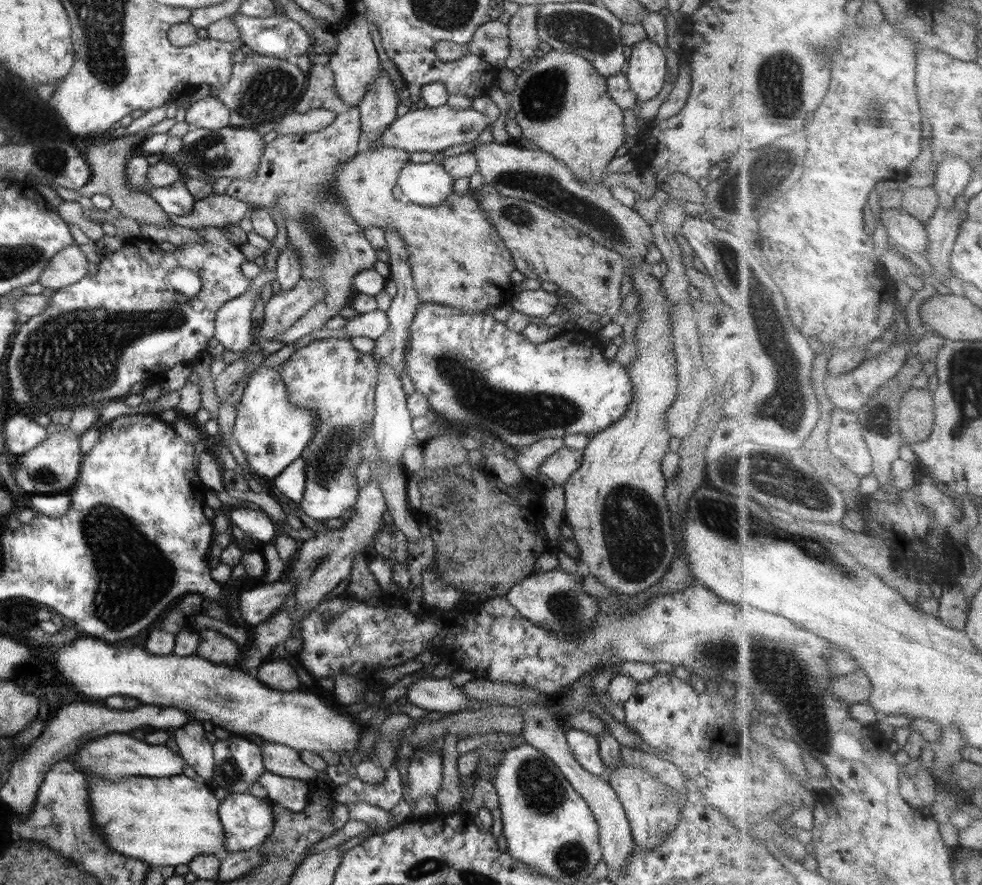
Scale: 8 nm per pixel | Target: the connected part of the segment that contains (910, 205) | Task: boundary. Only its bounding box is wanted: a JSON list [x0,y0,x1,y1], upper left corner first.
[903,184,941,224]

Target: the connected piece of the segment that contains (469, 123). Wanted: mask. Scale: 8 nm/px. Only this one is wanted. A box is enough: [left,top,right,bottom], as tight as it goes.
[379,104,488,152]

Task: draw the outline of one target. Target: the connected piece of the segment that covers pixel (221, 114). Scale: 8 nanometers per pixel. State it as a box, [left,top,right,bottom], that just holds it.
[185,95,229,131]

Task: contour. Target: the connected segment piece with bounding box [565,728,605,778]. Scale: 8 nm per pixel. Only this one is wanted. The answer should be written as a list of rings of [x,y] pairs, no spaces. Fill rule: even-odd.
[[[573,728],[565,732],[565,737],[567,738],[567,743],[570,745],[574,758],[588,772],[601,778],[602,772],[605,771],[605,764],[599,755],[597,736]]]

